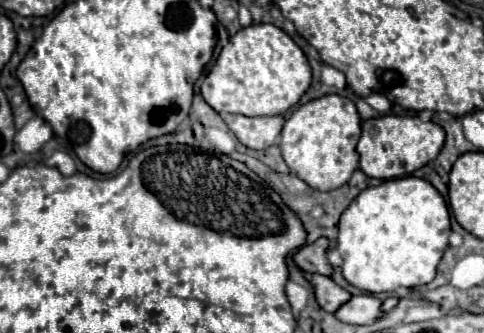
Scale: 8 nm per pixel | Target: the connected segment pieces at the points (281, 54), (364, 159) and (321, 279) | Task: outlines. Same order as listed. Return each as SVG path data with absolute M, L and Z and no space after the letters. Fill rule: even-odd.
M254 23L250 27L240 29L236 35L230 37L228 45L222 47L216 63L204 77L200 91L202 91L204 101L216 113L238 113L238 115L248 115L248 117L284 115L290 107L294 107L300 101L300 97L310 87L310 81L312 81L312 69L302 49L276 25Z
M382 115L368 121L362 121L362 135L358 141L360 169L368 177L376 179L396 179L406 177L412 171L424 167L428 161L434 161L444 145L444 129L432 121L420 121L418 117L398 117Z
M312 275L310 279L310 285L314 287L314 297L316 297L316 303L324 309L324 311L330 311L334 313L342 303L346 303L350 299L350 293L344 291L342 287L338 287L330 277L324 277L324 275Z

